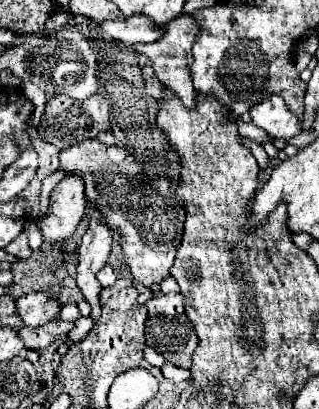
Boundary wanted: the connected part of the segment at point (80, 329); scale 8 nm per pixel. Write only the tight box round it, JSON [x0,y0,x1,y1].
[67,317,93,343]

